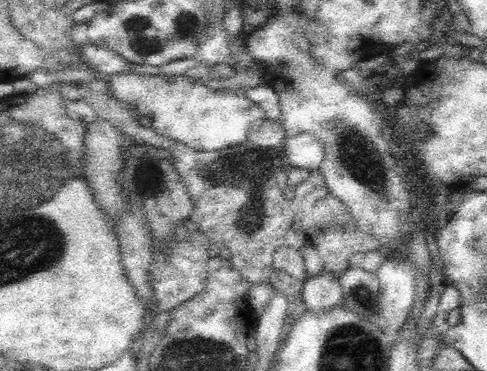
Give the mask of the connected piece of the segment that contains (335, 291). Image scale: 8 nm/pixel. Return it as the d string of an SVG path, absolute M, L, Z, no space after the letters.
M320 273L307 278L302 287L301 297L307 306L307 312L322 312L339 306L342 289L337 275Z

